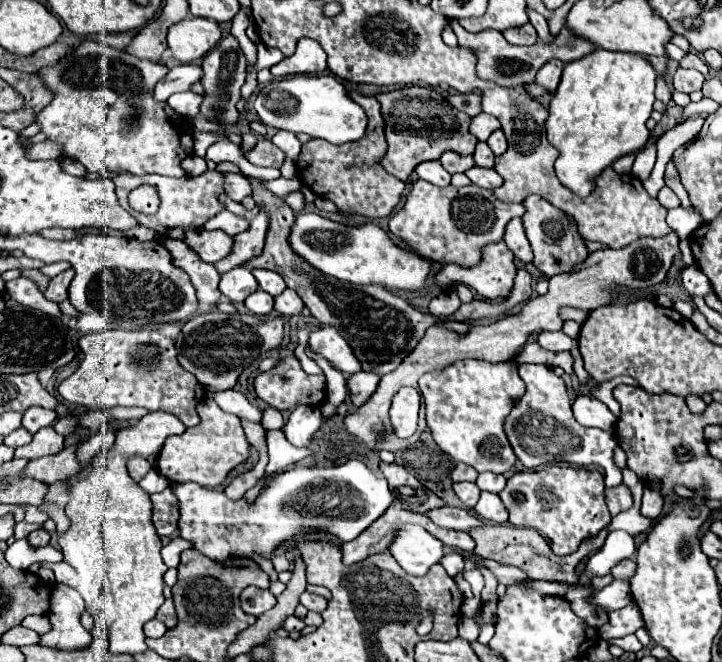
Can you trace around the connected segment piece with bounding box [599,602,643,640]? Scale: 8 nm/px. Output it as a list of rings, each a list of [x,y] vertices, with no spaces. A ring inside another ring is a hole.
[[[631,602],[629,606],[621,608],[621,610],[615,610],[609,614],[609,622],[603,624],[599,628],[599,636],[603,640],[607,638],[621,638],[621,636],[627,636],[627,634],[633,634],[637,628],[641,628],[643,622],[641,622],[641,612],[637,610],[637,606]]]

